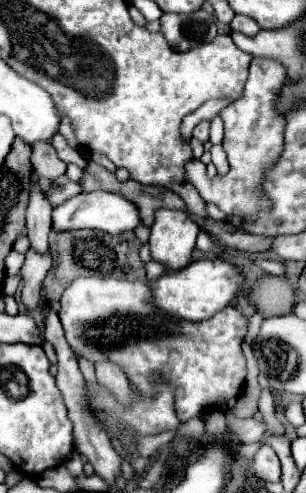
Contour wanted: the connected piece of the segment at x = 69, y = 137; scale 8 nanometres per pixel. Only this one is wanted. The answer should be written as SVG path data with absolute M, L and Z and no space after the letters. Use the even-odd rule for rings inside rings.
M62 116L62 122L60 122L60 134L66 138L66 142L68 142L72 148L76 148L78 152L82 152L82 150L80 150L78 140L76 140L76 136L74 136L72 122L70 122L70 118L66 118L66 116Z

